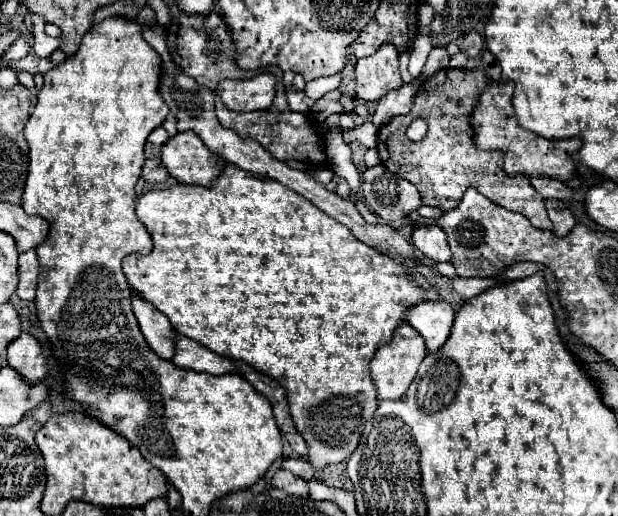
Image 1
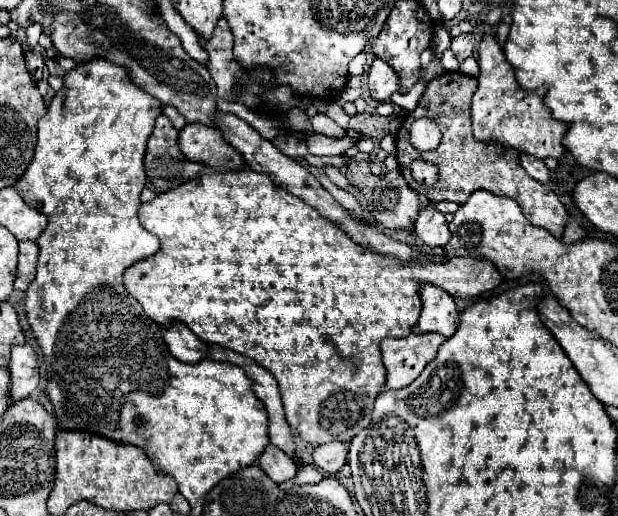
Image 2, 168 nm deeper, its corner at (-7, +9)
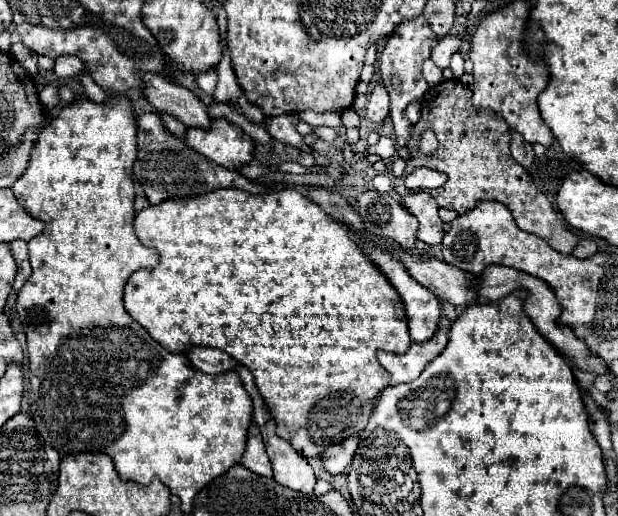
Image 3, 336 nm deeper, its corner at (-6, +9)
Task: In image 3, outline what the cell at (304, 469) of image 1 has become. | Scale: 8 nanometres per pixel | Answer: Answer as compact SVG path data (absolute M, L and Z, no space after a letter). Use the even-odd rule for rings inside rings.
M353 435L333 447L327 449L327 453L321 457L323 463L325 463L325 469L333 475L337 473L343 473L349 469L351 461L353 461L353 455L357 451L357 445L359 445L359 435Z

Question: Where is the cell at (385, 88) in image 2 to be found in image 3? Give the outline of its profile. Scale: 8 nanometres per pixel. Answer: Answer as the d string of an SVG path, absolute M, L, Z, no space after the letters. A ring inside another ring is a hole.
M377 85L371 91L371 95L369 95L365 117L371 119L373 123L381 123L387 115L389 115L389 97L387 97L387 91L383 89L383 85Z

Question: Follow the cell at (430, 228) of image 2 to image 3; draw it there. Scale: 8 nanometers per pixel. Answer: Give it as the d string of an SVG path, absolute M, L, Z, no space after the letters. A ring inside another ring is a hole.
M411 193L405 195L401 199L401 205L419 221L419 231L417 231L417 239L427 243L427 245L439 245L445 231L443 231L443 223L439 219L439 207L435 203L435 199L427 193Z

